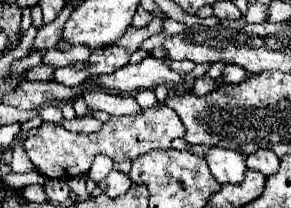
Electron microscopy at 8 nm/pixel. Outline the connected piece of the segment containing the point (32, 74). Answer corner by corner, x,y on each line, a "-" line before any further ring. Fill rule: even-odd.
38,65
38,67
30,67
24,75
28,81
52,81
52,75
54,75
54,67
52,65

